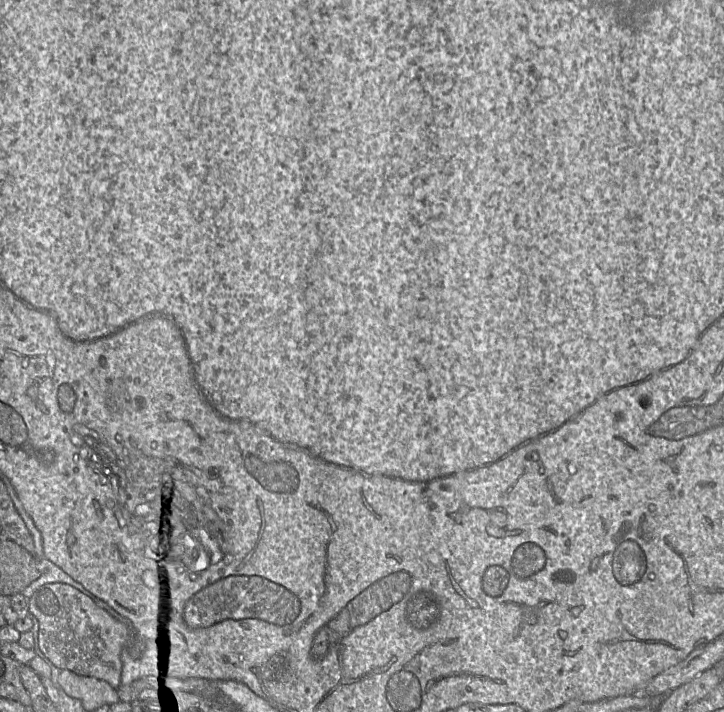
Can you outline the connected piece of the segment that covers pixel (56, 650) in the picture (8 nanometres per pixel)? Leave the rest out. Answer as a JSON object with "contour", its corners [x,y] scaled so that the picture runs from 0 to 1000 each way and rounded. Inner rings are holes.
{"contour":[[[90,819],[55,823],[39,841],[39,860],[54,872],[54,909],[75,935],[112,949],[130,951],[148,958],[155,966],[167,962],[167,916],[180,895],[180,879],[155,867],[119,834]]]}

